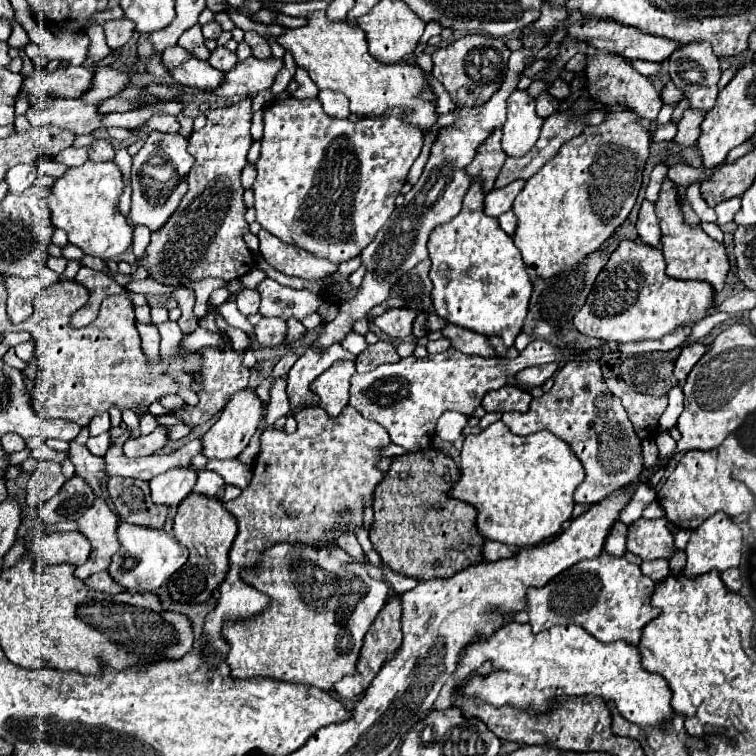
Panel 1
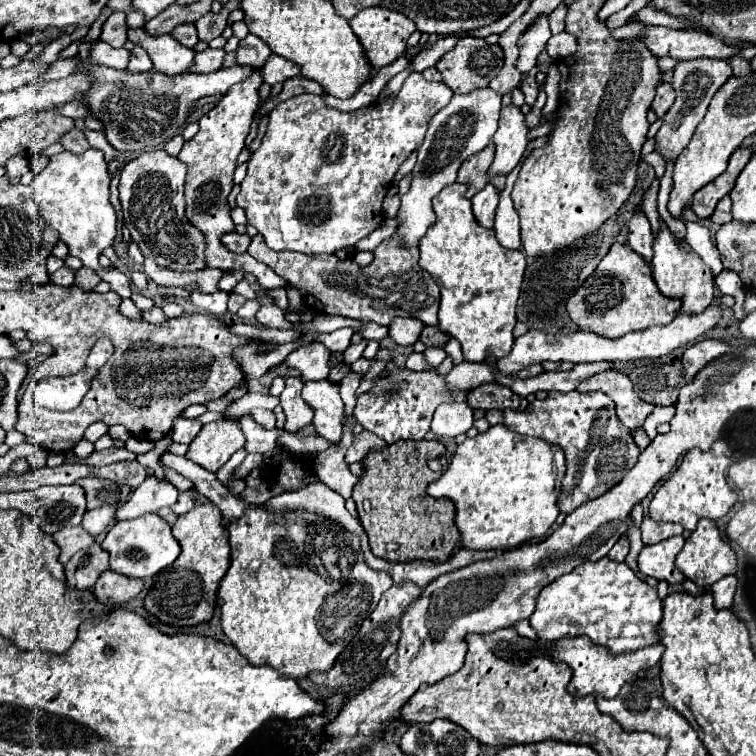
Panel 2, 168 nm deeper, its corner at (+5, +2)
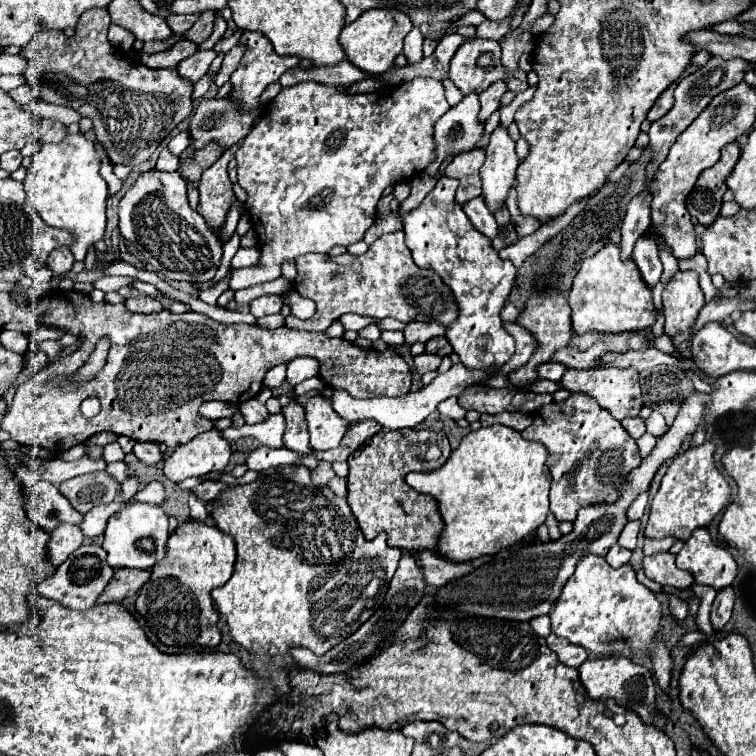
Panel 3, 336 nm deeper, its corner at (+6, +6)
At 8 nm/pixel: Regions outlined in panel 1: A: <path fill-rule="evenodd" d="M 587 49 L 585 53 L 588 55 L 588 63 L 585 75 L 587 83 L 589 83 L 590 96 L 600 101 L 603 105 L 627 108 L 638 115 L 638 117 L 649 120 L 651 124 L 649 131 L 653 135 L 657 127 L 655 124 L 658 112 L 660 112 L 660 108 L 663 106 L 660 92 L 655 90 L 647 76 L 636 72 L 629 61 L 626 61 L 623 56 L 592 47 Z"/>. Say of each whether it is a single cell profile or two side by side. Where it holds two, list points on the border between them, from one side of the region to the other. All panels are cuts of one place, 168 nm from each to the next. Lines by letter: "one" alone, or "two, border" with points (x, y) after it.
A: one

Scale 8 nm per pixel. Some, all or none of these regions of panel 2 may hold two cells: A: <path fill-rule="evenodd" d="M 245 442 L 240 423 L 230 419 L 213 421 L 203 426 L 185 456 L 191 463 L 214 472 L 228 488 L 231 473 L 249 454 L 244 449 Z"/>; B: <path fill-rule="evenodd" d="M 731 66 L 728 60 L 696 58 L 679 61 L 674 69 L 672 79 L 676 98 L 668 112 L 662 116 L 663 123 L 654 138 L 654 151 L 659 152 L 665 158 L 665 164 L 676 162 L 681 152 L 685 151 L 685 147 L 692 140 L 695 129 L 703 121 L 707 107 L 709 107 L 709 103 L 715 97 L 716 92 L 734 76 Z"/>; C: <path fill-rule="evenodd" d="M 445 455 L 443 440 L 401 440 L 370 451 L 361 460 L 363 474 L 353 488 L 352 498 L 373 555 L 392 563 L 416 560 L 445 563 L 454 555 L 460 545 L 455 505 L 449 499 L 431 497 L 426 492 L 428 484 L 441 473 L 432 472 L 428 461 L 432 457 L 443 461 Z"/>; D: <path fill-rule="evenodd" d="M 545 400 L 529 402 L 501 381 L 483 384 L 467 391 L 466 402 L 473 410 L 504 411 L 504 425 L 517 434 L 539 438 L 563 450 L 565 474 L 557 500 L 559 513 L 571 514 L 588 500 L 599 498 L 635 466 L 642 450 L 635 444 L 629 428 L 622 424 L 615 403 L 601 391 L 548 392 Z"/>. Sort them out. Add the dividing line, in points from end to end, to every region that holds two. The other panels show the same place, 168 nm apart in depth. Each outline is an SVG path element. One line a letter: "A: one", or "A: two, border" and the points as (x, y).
A: two, border (243, 447), (240, 447), (216, 473)
B: one
C: one
D: two, border (530, 402), (521, 410), (509, 408), (503, 410)

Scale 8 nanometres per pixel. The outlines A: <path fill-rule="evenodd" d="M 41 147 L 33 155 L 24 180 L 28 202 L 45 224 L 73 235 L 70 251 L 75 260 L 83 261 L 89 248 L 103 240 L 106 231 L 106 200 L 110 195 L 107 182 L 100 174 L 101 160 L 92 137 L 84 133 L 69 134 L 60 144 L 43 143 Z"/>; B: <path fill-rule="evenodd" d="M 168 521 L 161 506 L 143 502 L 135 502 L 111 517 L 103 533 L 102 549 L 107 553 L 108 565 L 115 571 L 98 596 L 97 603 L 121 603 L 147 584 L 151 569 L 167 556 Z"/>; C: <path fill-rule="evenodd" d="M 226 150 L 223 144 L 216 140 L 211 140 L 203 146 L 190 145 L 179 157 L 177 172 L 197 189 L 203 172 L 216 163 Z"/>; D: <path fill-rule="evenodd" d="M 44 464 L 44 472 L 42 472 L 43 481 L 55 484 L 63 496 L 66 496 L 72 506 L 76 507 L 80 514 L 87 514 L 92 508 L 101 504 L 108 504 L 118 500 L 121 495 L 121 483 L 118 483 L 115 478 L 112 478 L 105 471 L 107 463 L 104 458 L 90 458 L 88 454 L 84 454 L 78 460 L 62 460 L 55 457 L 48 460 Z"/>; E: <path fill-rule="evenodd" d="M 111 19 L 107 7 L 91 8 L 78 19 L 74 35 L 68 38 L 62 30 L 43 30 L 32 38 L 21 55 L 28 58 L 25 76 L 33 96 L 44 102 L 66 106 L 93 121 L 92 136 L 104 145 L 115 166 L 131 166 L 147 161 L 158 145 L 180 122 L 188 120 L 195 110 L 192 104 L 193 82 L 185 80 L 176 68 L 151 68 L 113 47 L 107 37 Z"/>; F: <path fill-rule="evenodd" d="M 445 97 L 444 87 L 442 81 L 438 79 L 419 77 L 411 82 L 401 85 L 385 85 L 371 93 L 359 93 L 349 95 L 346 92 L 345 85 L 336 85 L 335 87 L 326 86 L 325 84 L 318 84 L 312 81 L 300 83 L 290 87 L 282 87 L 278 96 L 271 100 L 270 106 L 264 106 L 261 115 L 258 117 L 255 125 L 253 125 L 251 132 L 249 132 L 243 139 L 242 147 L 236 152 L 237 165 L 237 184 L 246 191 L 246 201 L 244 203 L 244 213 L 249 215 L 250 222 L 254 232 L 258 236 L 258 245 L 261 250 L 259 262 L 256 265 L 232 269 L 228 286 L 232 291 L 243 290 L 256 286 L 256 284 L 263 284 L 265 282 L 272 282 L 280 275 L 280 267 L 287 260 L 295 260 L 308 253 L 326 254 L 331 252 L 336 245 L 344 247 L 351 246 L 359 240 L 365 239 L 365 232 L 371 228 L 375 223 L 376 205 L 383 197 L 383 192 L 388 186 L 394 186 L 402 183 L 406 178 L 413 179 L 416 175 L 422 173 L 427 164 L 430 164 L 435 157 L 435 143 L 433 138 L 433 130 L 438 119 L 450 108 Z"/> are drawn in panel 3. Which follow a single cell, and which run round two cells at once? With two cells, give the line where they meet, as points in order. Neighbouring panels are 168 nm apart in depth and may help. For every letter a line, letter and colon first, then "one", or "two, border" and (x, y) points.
A: one
B: two, border (114, 568), (135, 567), (150, 571)
C: one
D: two, border (104, 471), (93, 471), (74, 476), (64, 480), (57, 486)
E: one
F: one

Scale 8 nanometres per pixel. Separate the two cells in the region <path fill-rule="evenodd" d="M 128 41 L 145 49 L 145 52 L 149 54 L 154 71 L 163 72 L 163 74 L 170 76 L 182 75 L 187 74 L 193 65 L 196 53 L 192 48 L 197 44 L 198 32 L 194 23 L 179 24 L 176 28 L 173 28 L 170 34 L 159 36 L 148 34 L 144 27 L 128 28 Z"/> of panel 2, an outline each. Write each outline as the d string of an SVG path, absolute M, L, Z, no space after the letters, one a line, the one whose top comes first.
M194 23L179 24L170 33L174 40L186 46L186 48L192 49L197 44L198 32Z
M128 28L128 41L142 46L149 54L149 59L156 72L165 75L182 75L191 70L195 51L186 48L170 34L152 36L142 28Z

